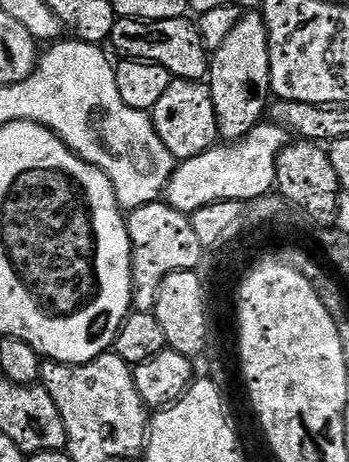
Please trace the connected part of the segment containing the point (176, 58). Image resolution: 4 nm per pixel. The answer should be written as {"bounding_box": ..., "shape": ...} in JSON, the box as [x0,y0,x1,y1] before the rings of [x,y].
{"bounding_box":[110,16,210,81],"shape":[[[187,16],[157,21],[122,17],[114,23],[110,45],[121,53],[121,58],[129,61],[149,61],[158,63],[158,67],[166,67],[166,71],[170,71],[173,78],[182,81],[204,81],[208,76],[210,50],[202,43],[199,24],[195,20],[188,20]]]}

